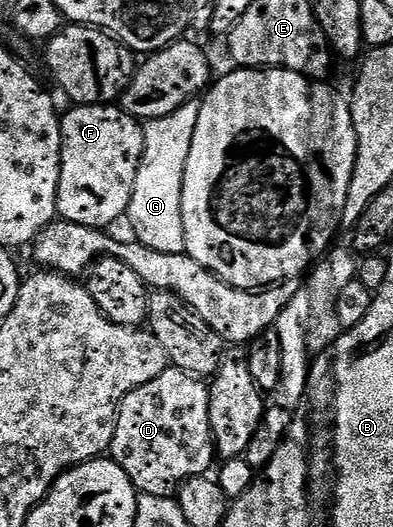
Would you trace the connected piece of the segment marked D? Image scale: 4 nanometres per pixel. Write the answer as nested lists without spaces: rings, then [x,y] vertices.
[[[168,366],[161,377],[153,377],[149,385],[133,389],[119,406],[117,425],[111,442],[110,458],[129,477],[136,492],[153,497],[172,498],[189,479],[206,476],[211,462],[216,462],[215,438],[209,421],[209,387],[202,378]]]

